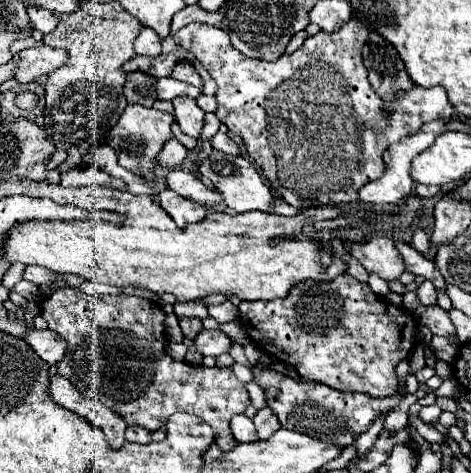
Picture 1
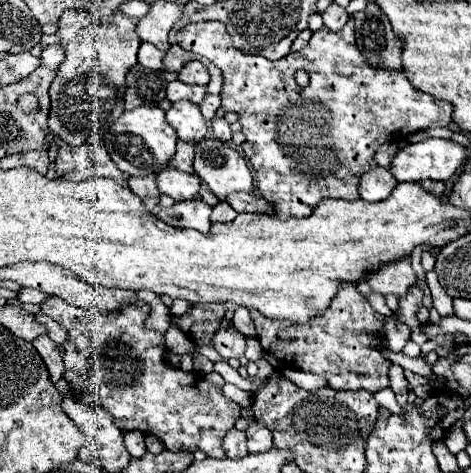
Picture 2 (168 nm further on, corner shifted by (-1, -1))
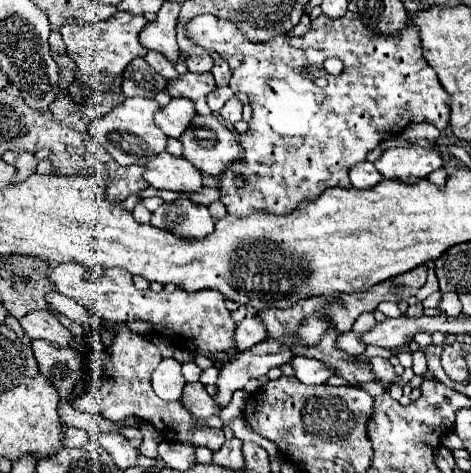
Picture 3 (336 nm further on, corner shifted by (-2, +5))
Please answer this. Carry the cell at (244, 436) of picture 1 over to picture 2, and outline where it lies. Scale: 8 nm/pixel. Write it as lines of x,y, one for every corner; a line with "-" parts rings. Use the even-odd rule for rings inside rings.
235,427
225,435
223,439
223,449
225,449
225,455
227,457
243,457
247,455
247,435
243,431
237,431

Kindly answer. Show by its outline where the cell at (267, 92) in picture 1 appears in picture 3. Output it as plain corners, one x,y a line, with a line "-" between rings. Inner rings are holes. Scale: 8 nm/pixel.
348,11
340,19
320,15
302,37
276,35
270,41
252,43
234,23
214,15
200,15
186,25
186,35
196,45
218,53
230,63
230,89
234,93
246,93
254,111
248,131
240,135
242,159
222,173
220,201
226,205
228,215
248,217
262,209
290,213
300,201
316,199
328,187
350,187
350,167
366,161
368,151
380,141
396,137
410,123
432,123
438,129
448,127
448,93
442,89
434,69
424,61
420,37
412,23
406,23
400,33
376,35
362,23
358,13
-
328,57
344,63
342,75
334,77
324,71
-
238,173
246,177
244,187
234,185

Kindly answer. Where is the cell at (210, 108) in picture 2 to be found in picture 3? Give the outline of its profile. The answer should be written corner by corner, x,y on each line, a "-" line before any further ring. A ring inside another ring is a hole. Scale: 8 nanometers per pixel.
216,87
216,89
208,95
208,105
210,105
212,113
218,113
232,95
234,95
234,93
232,93
230,87

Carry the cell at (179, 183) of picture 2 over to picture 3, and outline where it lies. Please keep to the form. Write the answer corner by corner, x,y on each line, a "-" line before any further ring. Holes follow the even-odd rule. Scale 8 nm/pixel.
168,151
158,153
144,165
144,179
154,189
168,191
200,191
202,173
184,157
174,157

